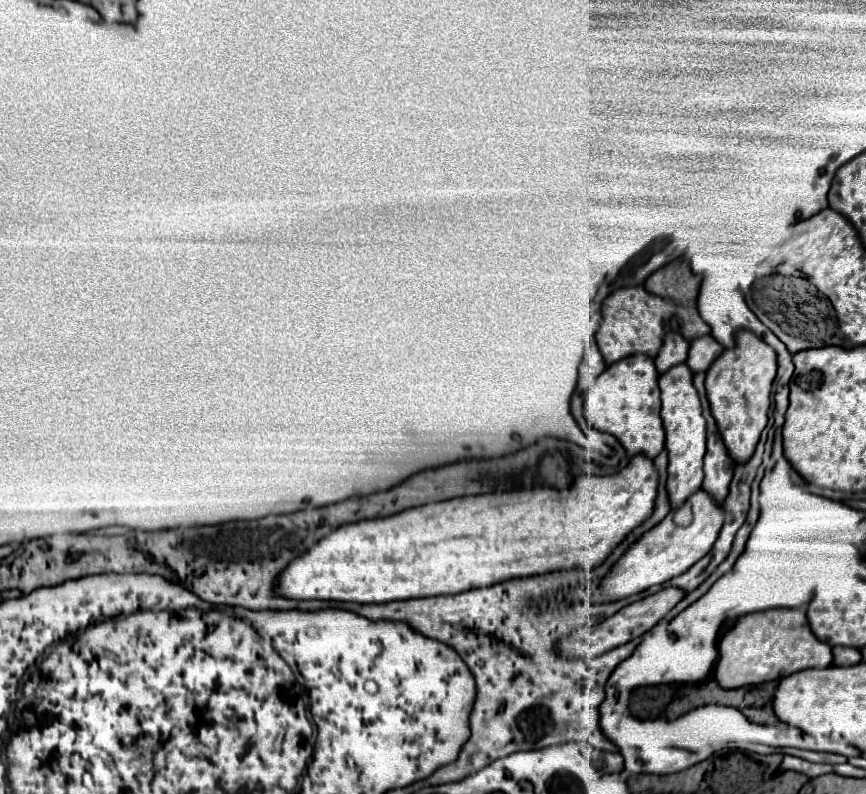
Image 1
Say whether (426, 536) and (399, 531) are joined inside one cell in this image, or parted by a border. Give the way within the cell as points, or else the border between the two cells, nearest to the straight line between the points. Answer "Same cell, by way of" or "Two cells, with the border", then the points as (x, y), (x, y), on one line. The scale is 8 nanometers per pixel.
Same cell, by way of (412, 532)

